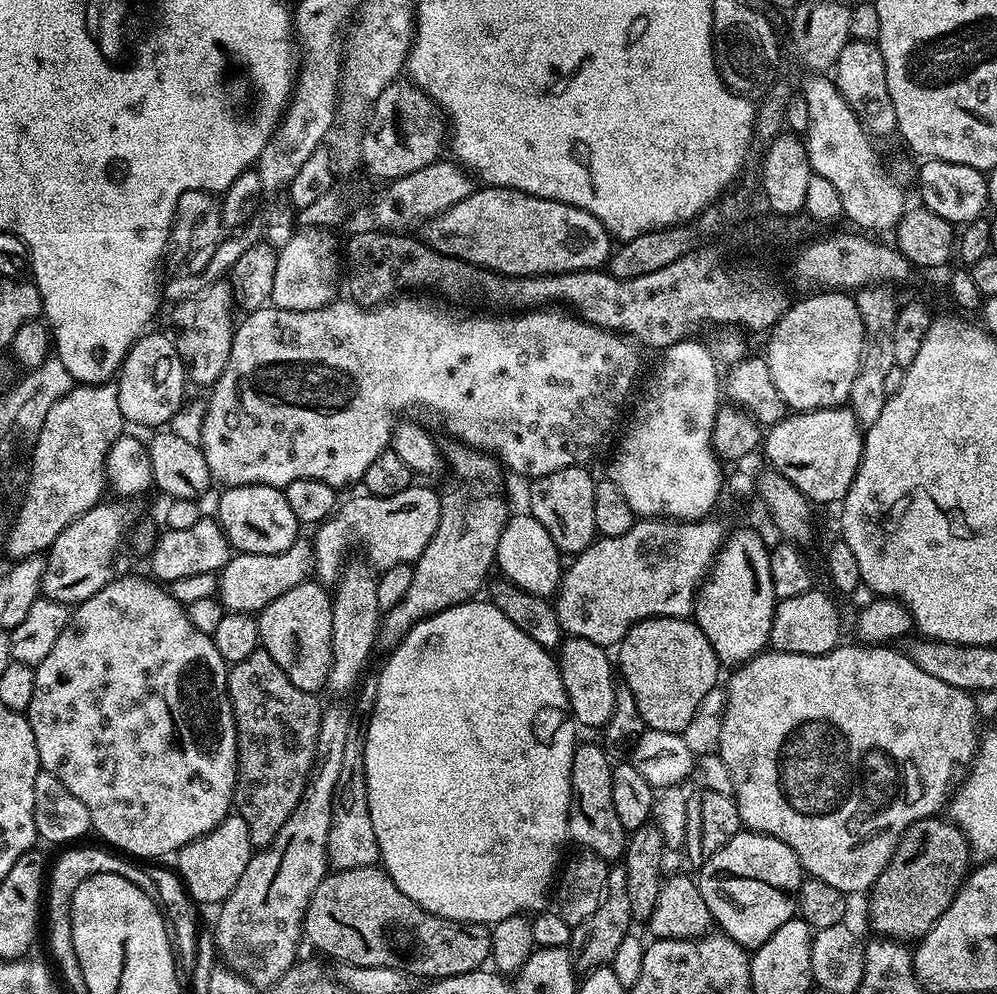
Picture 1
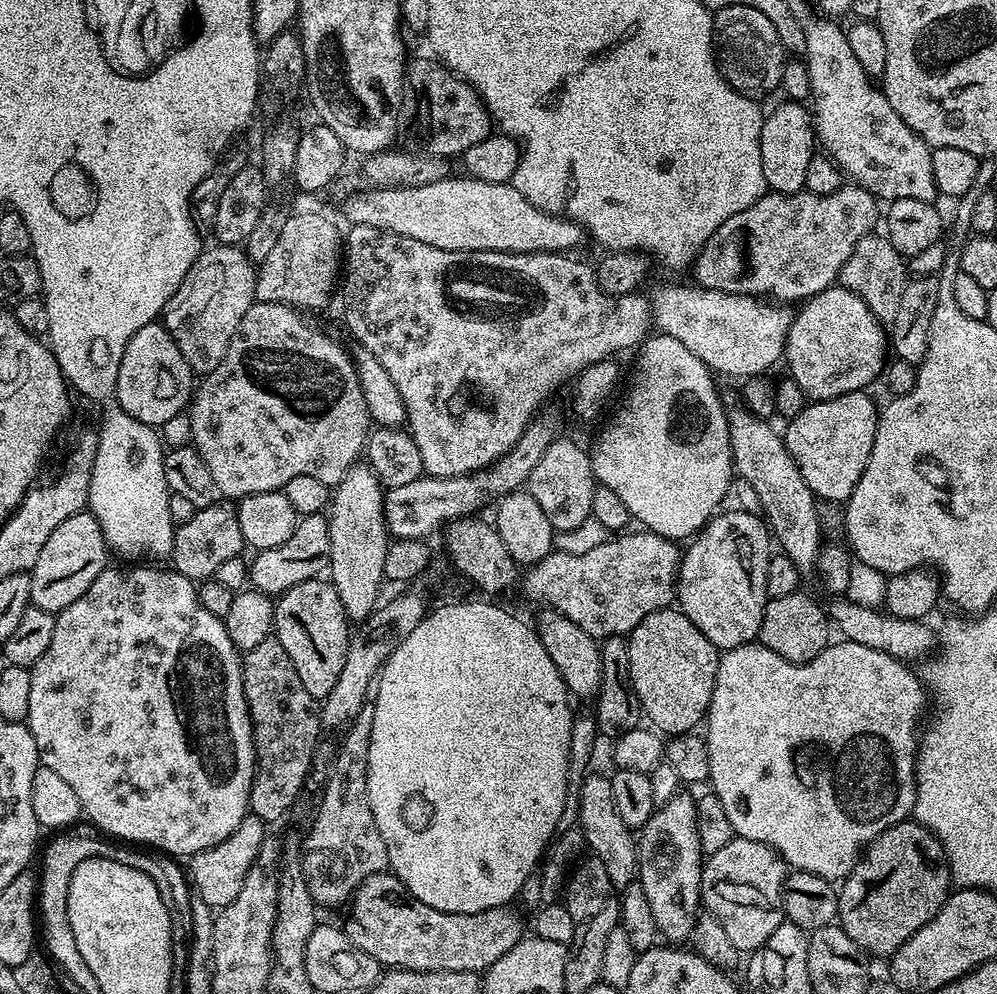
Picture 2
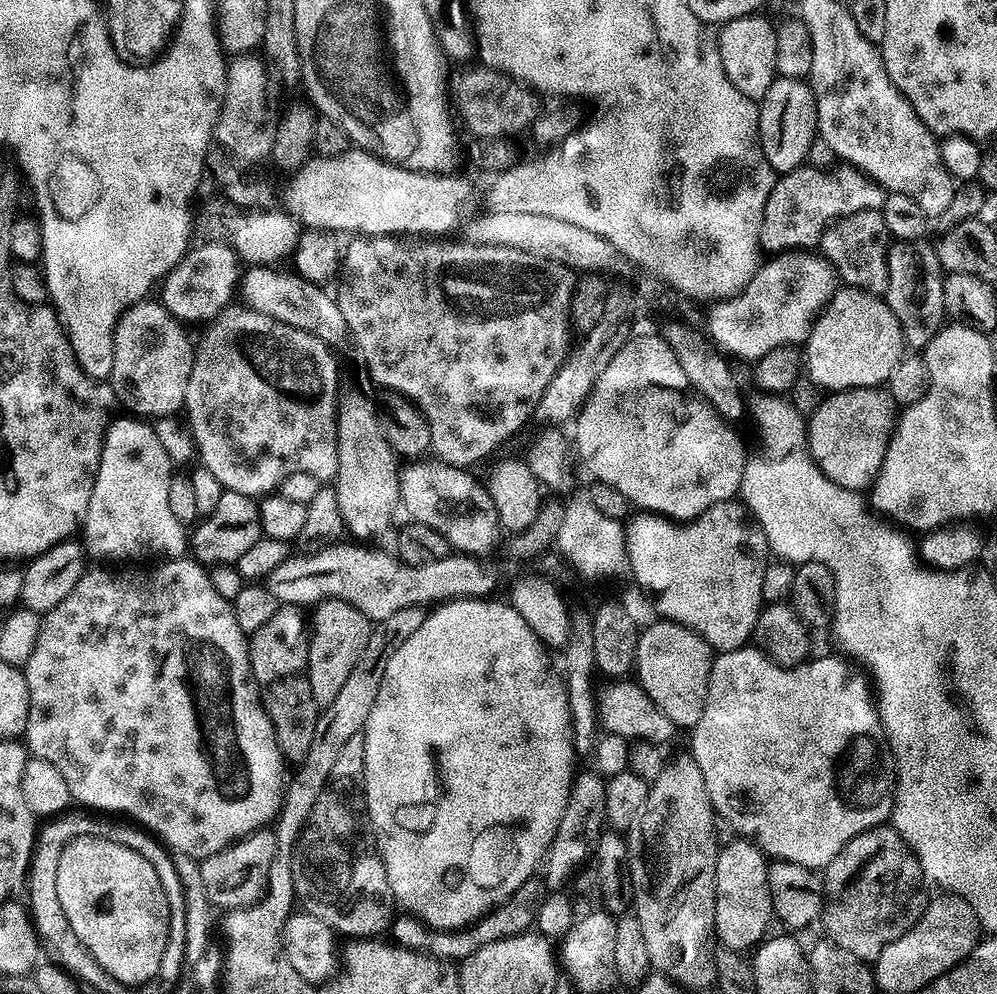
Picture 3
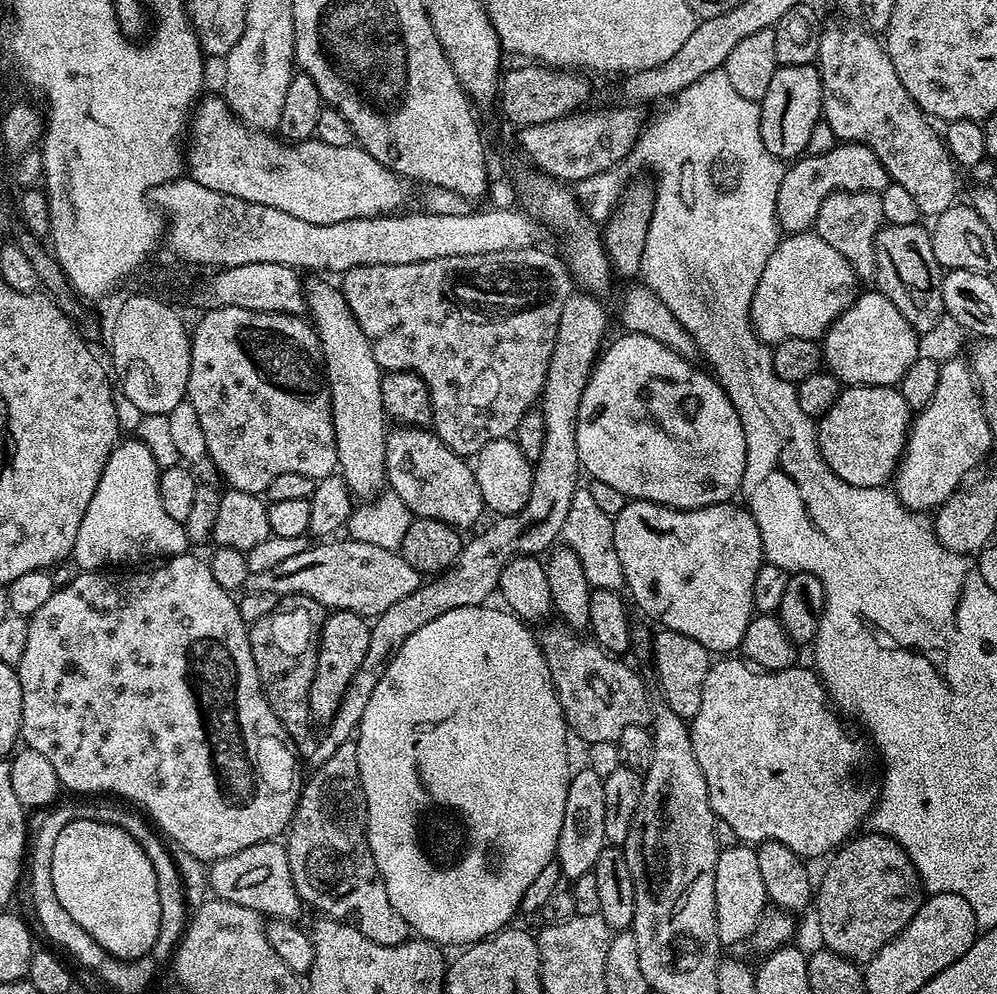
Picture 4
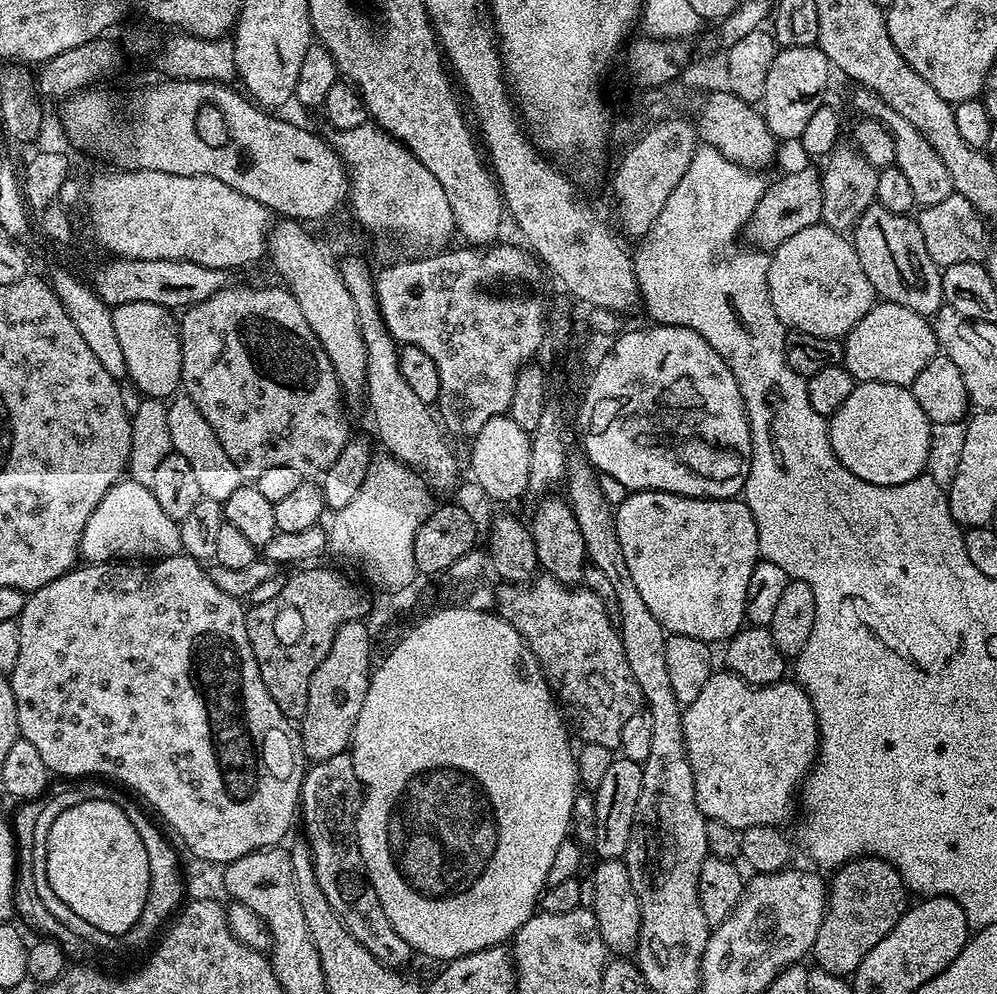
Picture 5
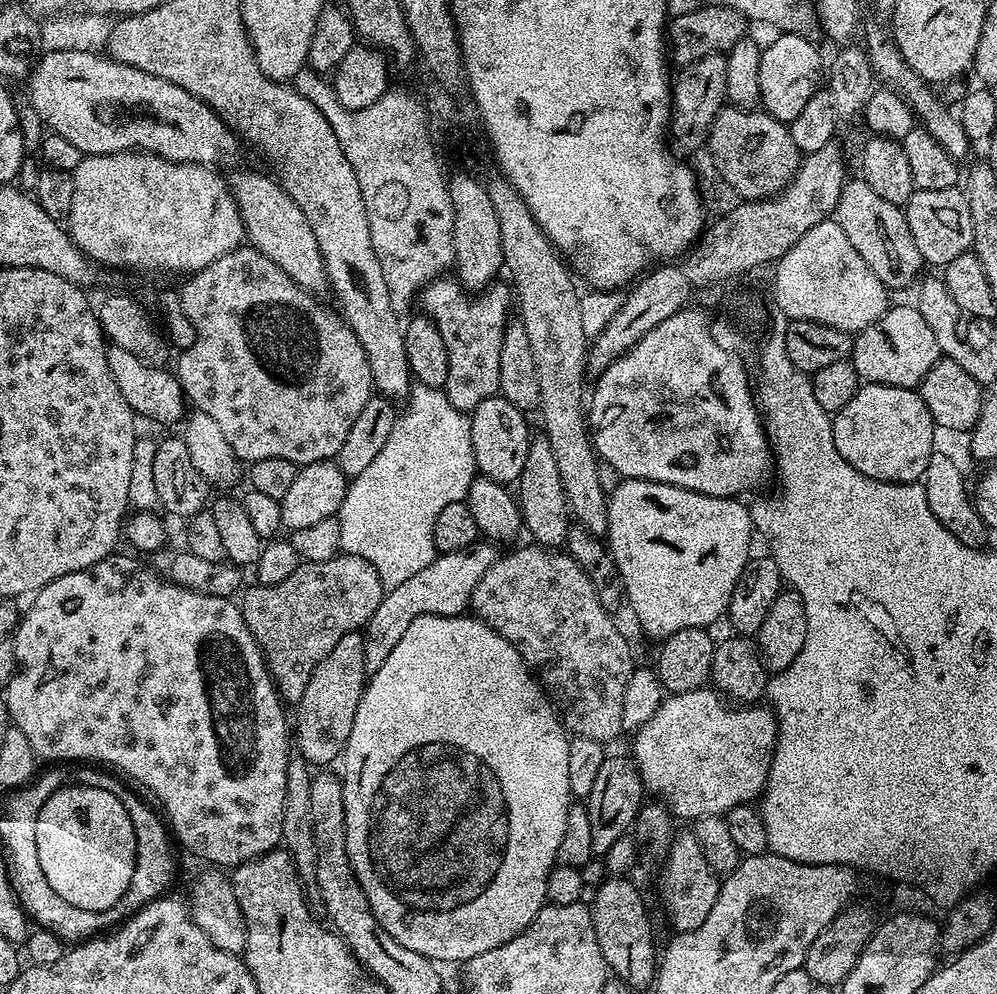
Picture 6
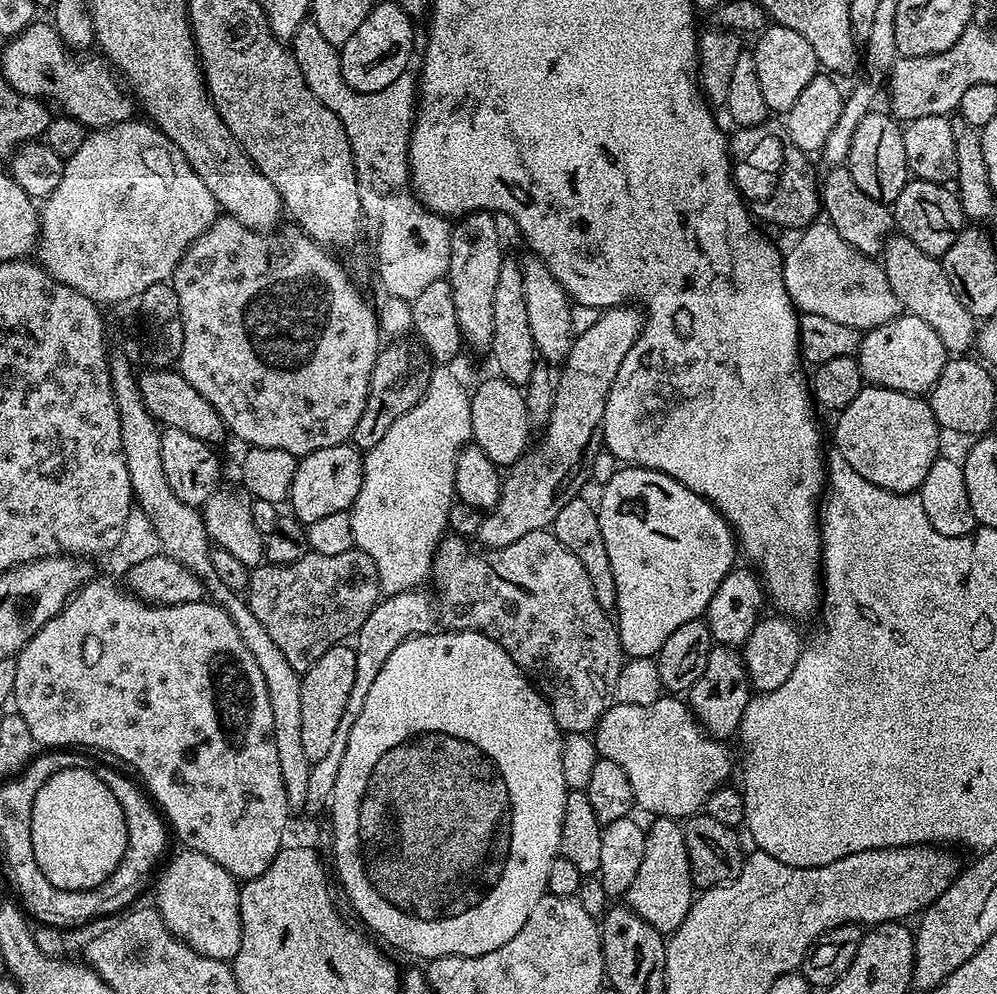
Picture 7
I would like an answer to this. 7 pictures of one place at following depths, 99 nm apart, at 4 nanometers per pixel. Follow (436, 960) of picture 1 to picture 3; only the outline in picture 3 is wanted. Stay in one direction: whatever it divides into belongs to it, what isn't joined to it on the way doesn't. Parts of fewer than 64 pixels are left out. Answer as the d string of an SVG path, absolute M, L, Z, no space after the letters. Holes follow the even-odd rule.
M533 878L522 882L510 898L506 898L500 904L497 904L492 911L480 917L479 920L460 928L432 928L423 920L412 914L400 914L400 916L391 921L390 933L391 939L399 947L410 948L414 952L423 952L429 956L435 956L437 960L447 960L449 962L463 962L472 956L479 948L487 944L498 942L511 936L521 936L529 931L535 925L538 918L538 910L542 906L544 899L548 897L549 889L545 881L540 878Z

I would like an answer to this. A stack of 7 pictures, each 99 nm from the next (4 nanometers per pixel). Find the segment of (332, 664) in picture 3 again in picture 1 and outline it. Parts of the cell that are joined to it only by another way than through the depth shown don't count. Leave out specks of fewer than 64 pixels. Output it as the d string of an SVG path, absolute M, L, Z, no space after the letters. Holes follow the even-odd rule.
M305 582L294 586L294 590L286 590L286 594L282 594L282 598L274 598L274 602L270 602L270 606L266 606L258 614L258 623L260 626L260 648L270 654L270 658L274 658L274 662L278 662L278 666L282 666L282 670L286 674L286 678L290 678L290 682L294 682L294 686L298 686L298 690L303 692L319 693L319 688L322 689L328 683L328 675L330 674L330 666L332 665L332 596L330 595L323 583Z

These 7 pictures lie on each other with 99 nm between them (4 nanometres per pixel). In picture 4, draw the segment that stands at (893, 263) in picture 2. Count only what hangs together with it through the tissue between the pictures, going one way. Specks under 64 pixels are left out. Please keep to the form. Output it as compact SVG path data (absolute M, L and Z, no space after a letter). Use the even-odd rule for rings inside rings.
M835 192L830 194L822 202L822 206L816 215L814 231L820 235L822 242L830 242L846 262L855 270L857 277L861 281L871 281L876 274L876 236L880 233L882 225L885 223L882 214L882 202L878 192Z

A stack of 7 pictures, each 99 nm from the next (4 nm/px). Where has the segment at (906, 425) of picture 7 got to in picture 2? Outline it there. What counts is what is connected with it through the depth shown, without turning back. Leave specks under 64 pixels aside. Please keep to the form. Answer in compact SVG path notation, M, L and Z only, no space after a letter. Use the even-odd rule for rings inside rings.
M861 390L809 403L802 410L802 414L787 421L788 429L783 429L782 437L790 457L797 464L802 478L814 496L821 501L846 502L854 486L858 486L858 478L862 478L866 462L870 462L878 404L868 394Z

